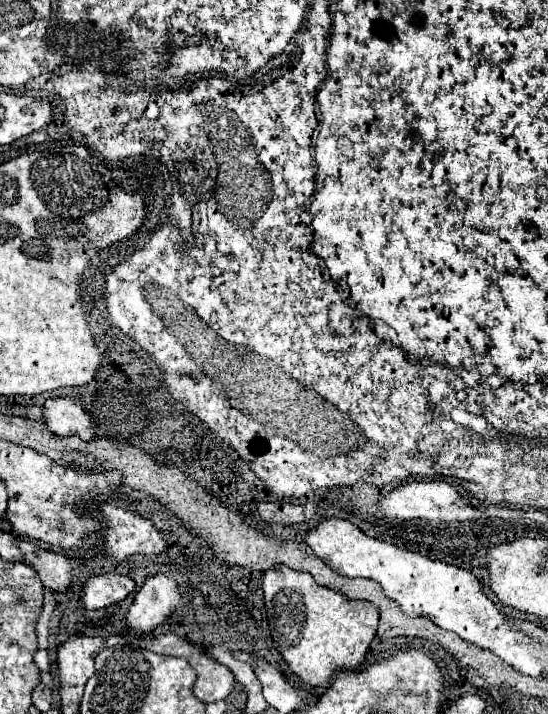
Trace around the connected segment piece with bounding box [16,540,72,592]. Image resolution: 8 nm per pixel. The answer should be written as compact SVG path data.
M16 540L16 546L22 552L22 560L26 564L30 564L42 584L54 592L64 592L70 586L70 560L62 554L54 554L50 550L44 550L32 542L26 540Z

